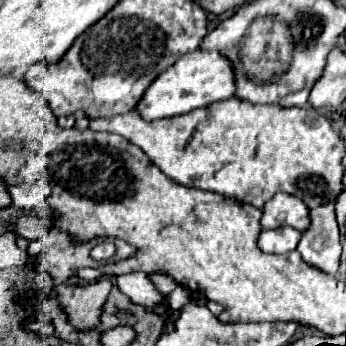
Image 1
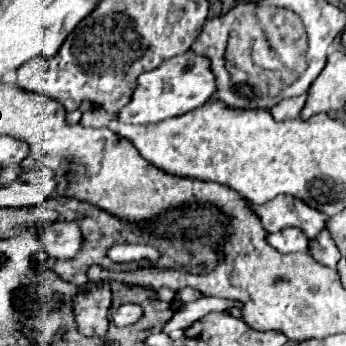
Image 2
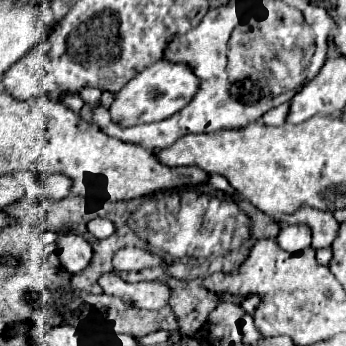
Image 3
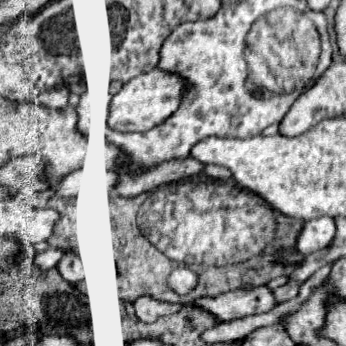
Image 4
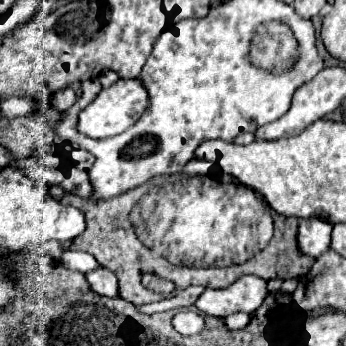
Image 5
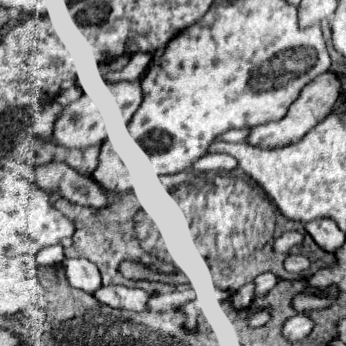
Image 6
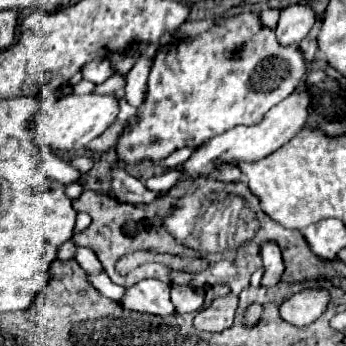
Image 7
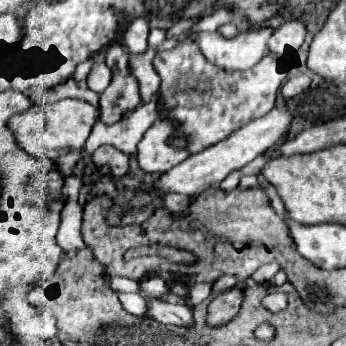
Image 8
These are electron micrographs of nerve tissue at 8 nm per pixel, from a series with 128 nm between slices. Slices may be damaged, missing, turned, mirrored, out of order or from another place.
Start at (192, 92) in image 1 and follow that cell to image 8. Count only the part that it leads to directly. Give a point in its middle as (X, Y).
(49, 131)

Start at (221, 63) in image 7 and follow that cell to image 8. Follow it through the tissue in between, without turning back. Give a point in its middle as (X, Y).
(207, 103)

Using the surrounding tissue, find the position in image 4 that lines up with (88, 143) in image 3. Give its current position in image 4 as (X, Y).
(81, 143)

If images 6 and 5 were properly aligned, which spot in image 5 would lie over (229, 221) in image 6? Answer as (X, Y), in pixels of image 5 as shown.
(221, 226)

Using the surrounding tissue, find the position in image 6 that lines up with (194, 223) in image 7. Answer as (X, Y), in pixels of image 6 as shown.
(205, 217)

